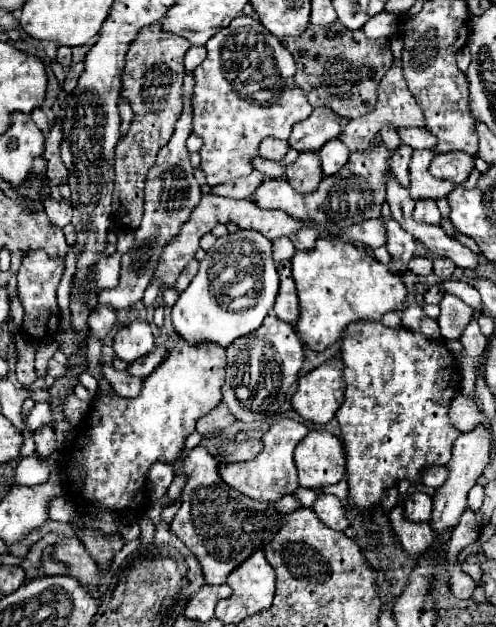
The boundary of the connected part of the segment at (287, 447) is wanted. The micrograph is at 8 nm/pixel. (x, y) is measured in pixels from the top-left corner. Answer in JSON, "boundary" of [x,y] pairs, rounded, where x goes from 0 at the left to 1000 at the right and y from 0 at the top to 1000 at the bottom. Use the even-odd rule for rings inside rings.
{"boundary":[[[573,667],[556,673],[528,699],[528,721],[496,737],[464,737],[464,740],[444,740],[444,762],[468,775],[472,781],[512,794],[512,797],[532,797],[532,801],[556,801],[577,788],[593,788],[601,778],[601,750],[593,743],[589,724],[597,708],[621,692],[621,683],[597,670]]]}

